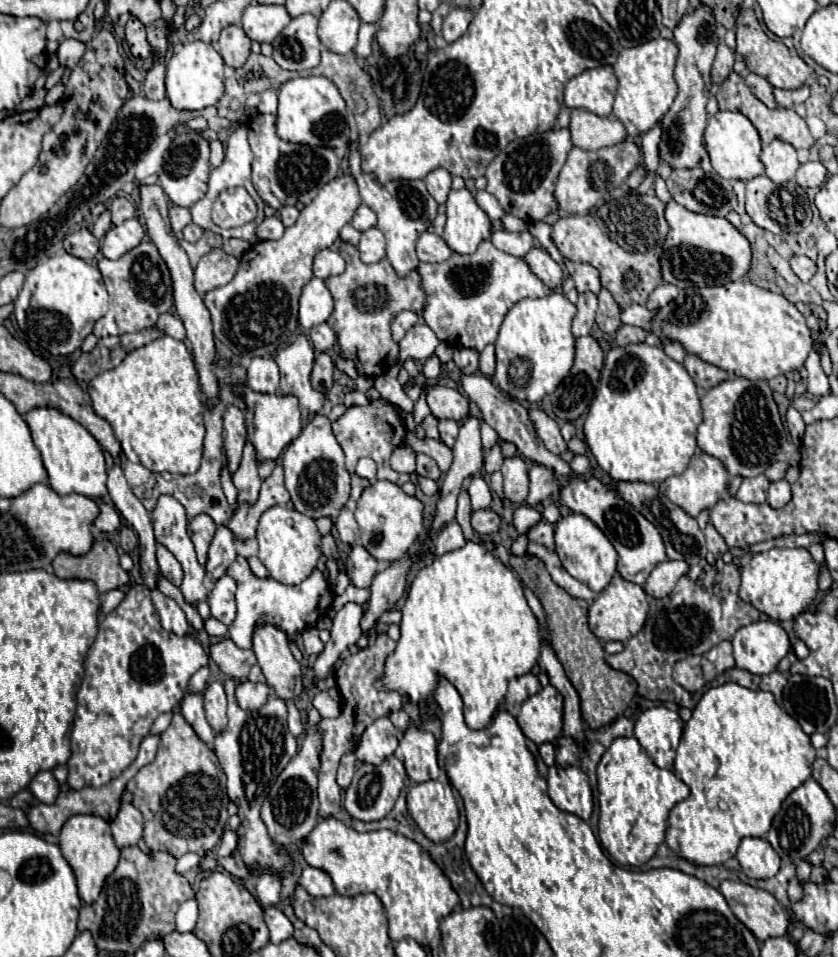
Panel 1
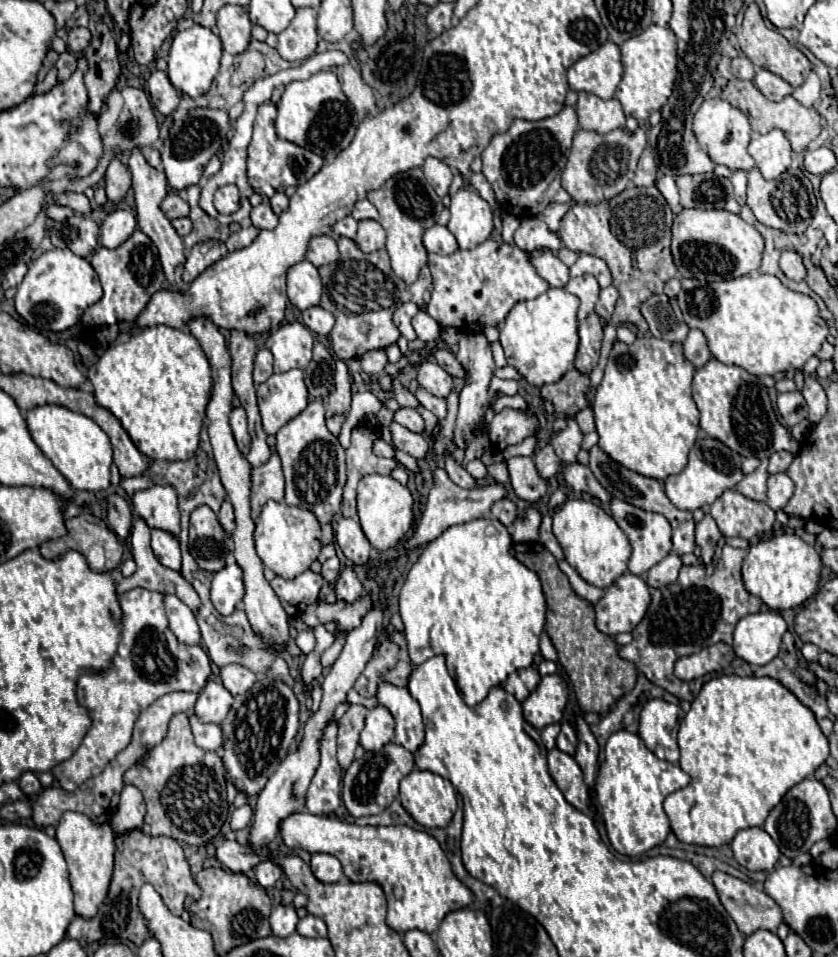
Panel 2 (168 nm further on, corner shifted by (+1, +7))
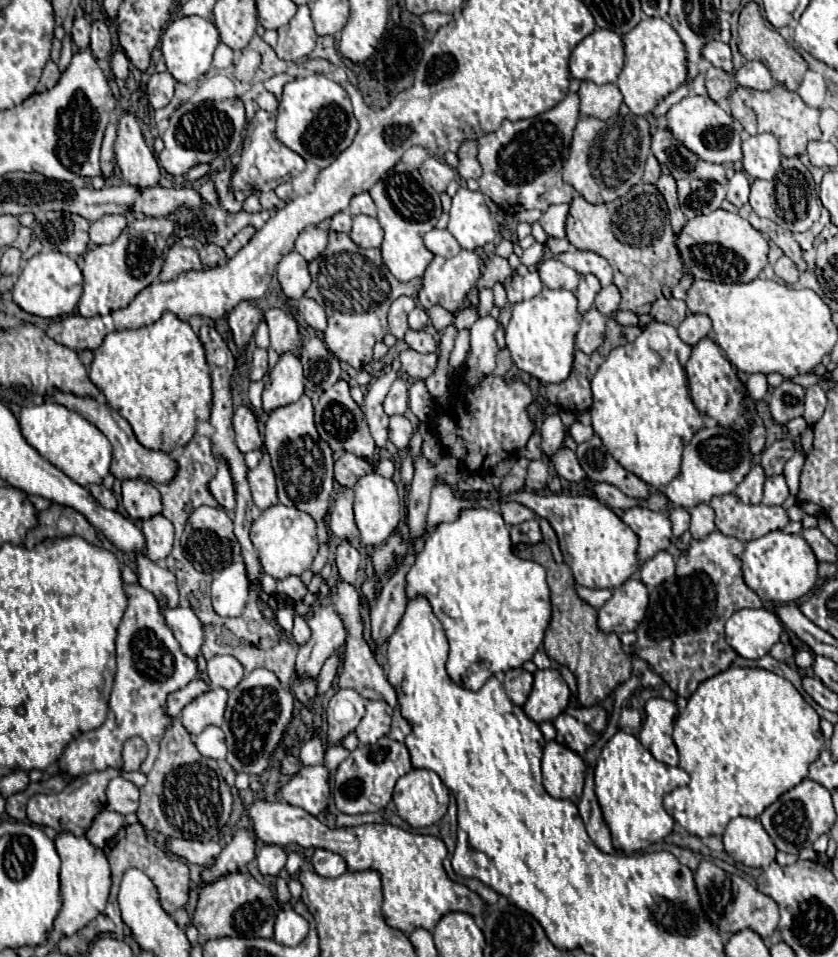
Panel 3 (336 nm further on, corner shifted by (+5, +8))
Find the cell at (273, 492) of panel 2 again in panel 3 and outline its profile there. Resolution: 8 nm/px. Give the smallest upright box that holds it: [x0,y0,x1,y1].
[248,453,278,509]

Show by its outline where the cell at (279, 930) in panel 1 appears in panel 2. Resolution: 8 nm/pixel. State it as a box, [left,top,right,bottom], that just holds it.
[270,904,298,938]

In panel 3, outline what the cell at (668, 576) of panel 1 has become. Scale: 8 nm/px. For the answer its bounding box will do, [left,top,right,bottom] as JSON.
[640,551,676,587]

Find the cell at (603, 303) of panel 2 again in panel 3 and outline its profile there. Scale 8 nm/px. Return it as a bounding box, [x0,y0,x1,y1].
[594,285,620,315]

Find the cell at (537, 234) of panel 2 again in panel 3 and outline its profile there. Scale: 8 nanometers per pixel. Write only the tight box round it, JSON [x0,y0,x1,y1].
[540,203,570,237]

